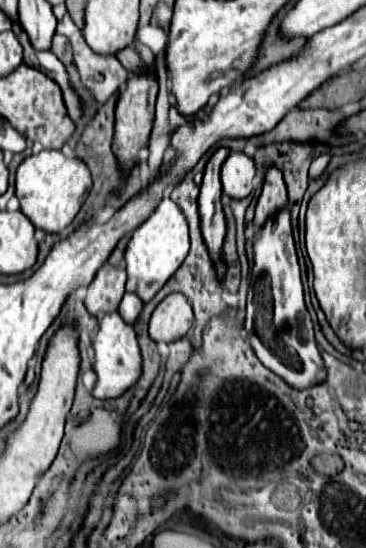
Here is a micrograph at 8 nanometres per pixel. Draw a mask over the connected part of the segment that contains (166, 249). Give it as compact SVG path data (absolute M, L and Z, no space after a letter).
M164 196L162 202L158 202L156 210L142 222L126 248L126 272L128 272L128 282L126 290L140 294L142 302L148 302L154 298L154 294L168 282L168 278L180 268L184 262L186 254L190 248L190 238L188 238L188 222L186 216L178 206L174 206L174 200Z

